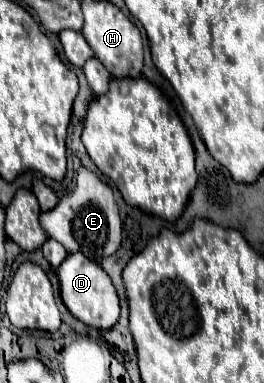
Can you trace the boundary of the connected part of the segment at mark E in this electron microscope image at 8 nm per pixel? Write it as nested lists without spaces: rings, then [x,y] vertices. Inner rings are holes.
[[[86,168],[78,170],[78,184],[74,192],[66,194],[52,212],[40,214],[40,224],[48,238],[64,244],[68,252],[82,252],[96,262],[104,256],[114,254],[122,242],[122,220],[114,202],[112,188]]]

